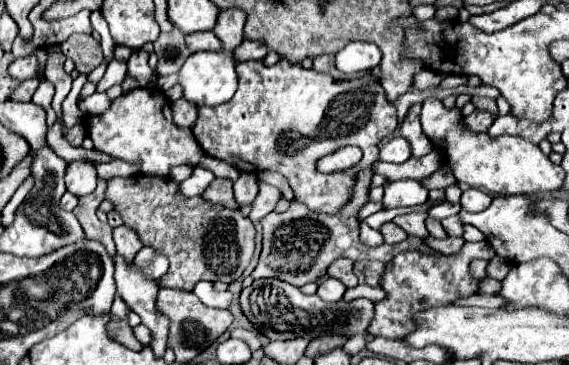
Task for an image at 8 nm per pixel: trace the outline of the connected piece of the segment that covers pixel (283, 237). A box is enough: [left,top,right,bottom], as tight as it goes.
[252,170,440,286]

